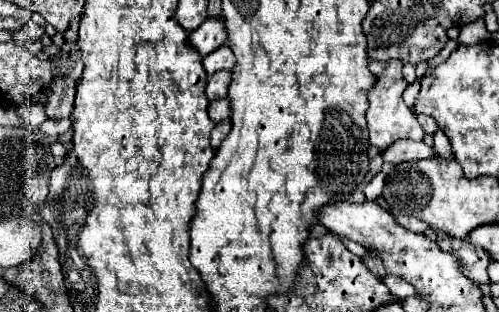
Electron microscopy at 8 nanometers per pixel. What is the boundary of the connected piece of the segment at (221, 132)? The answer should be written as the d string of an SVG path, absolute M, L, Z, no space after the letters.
M224 120L224 122L216 124L216 128L212 130L212 138L210 138L214 150L218 150L218 146L222 144L222 140L230 134L230 128L232 128L232 122L230 120Z

